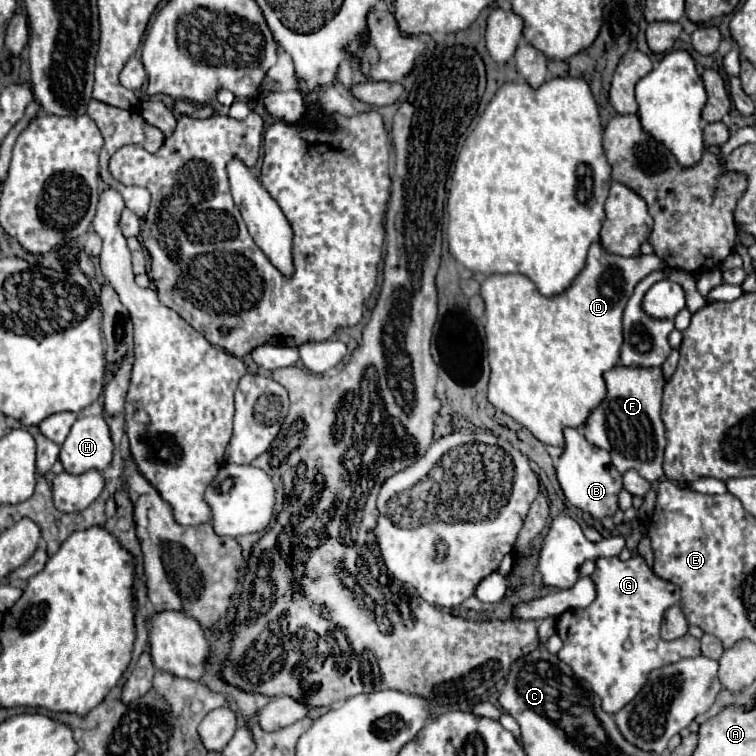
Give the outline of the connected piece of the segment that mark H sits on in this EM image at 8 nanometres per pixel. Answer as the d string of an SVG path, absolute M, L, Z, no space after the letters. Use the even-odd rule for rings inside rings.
M80 415L60 447L60 461L70 475L80 475L88 469L102 471L112 461L112 451L106 419L102 415Z

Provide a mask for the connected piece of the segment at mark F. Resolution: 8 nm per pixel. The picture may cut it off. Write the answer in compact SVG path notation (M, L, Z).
M616 365L608 373L604 373L608 395L606 399L590 413L582 433L596 447L608 451L612 455L612 463L620 473L628 469L638 471L646 481L658 481L664 461L664 423L660 419L660 401L664 389L662 369L628 369Z

